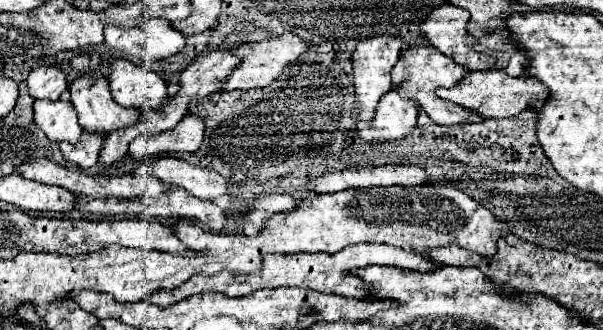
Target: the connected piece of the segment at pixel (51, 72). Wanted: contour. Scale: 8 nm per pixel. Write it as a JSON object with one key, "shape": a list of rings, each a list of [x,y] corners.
{"shape":[[[37,66],[31,70],[27,78],[27,90],[33,98],[57,100],[61,92],[67,88],[65,72],[57,66]]]}

